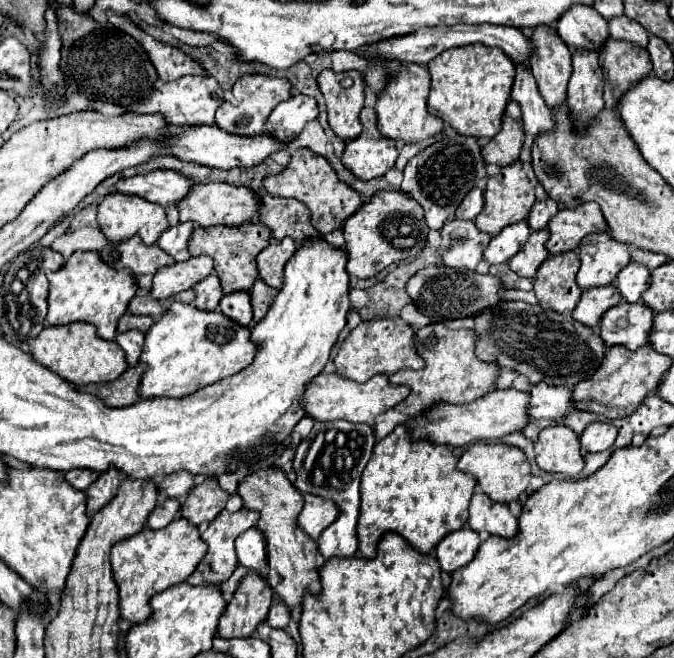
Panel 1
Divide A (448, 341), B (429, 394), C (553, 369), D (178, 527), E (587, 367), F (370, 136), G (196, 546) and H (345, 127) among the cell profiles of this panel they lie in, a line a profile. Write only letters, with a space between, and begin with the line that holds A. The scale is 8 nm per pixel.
A B
C E
D G
F
H

